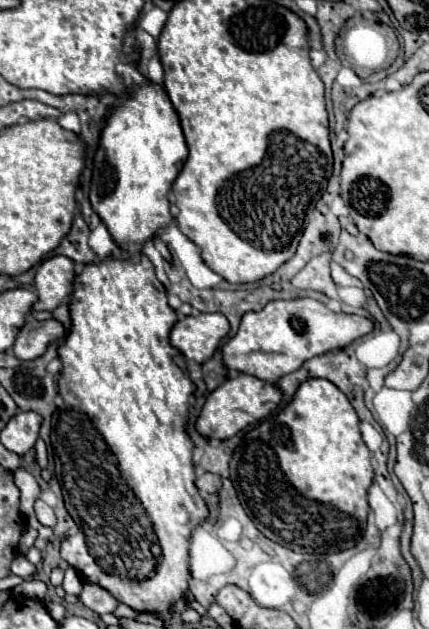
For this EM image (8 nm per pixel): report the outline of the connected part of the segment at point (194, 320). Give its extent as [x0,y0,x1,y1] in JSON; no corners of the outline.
[171,313,229,363]

